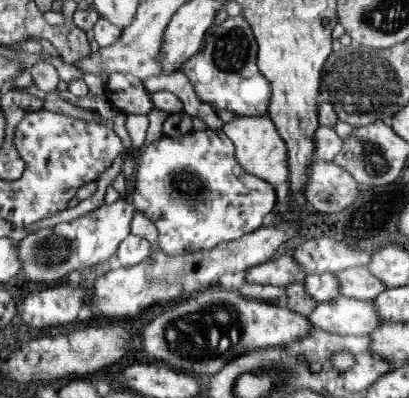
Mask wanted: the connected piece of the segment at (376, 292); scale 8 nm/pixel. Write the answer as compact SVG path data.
M353 264L336 271L335 275L340 282L341 296L345 298L372 302L386 289L367 265Z

